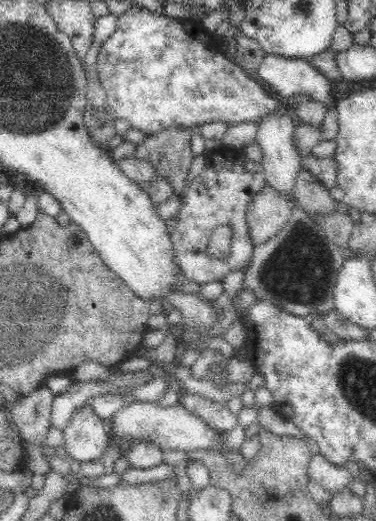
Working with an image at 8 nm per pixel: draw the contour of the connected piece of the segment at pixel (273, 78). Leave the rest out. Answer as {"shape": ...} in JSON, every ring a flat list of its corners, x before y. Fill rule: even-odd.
{"shape":[[266,54,262,65,253,75,258,81,268,83,285,103,296,95,306,95,325,105,336,101,330,80,310,65,308,60,292,60]]}

